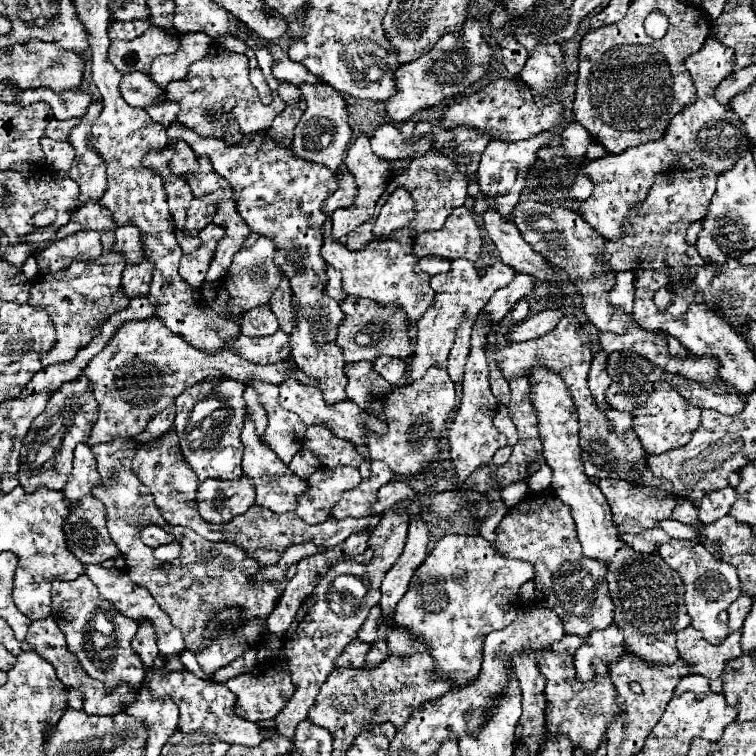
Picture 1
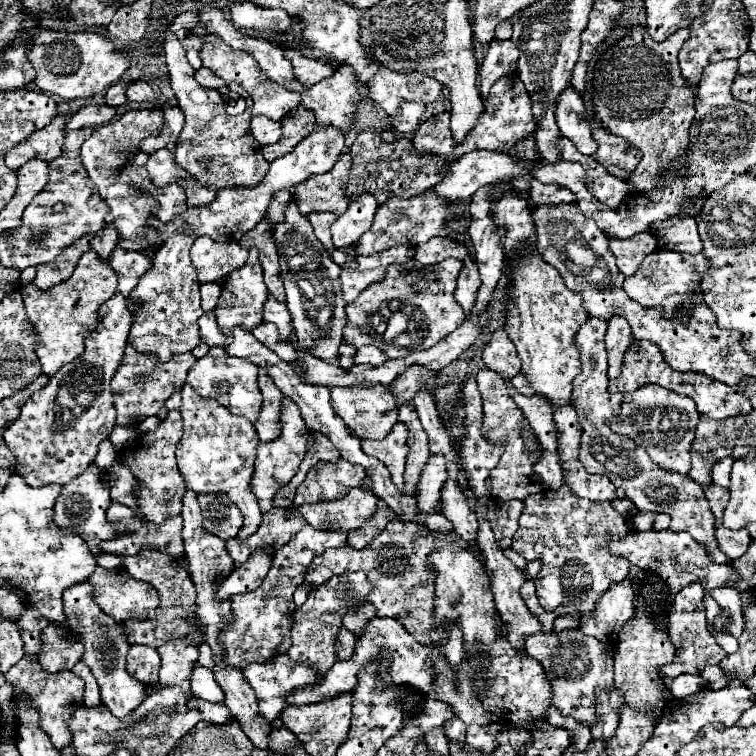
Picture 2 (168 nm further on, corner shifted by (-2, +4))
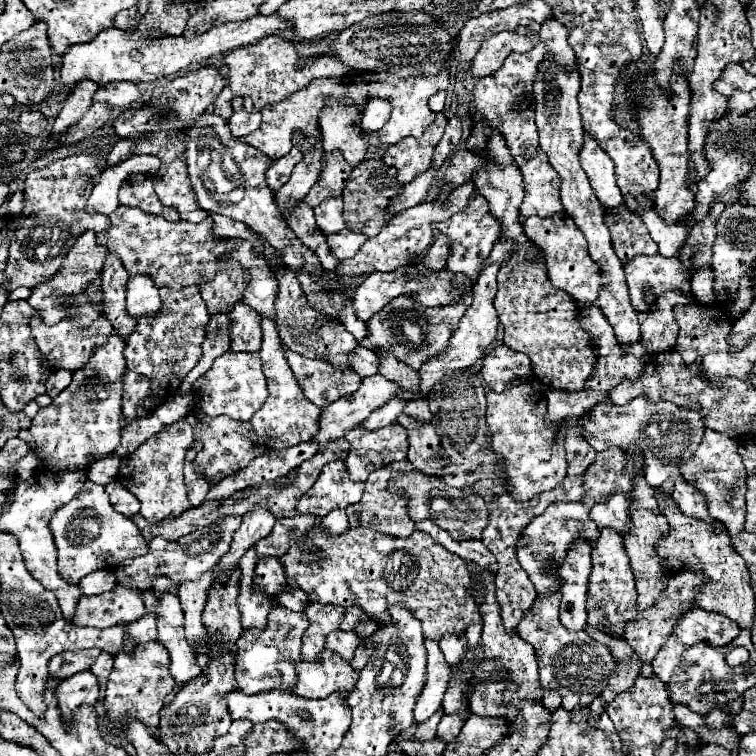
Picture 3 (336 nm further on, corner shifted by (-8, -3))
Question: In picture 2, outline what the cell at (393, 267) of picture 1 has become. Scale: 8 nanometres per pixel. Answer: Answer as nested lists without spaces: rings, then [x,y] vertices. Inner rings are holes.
[[[310,212],[310,214],[308,214],[308,220],[312,222],[316,236],[322,240],[322,244],[328,252],[334,250],[330,227],[331,224],[335,222],[336,218],[337,216],[332,212]]]

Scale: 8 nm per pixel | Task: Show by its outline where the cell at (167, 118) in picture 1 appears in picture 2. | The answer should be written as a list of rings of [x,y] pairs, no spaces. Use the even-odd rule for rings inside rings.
[[[142,80],[132,82],[128,86],[128,92],[126,94],[128,94],[128,100],[132,100],[132,102],[140,102],[140,104],[152,104],[154,102],[152,88],[146,82],[142,82]]]

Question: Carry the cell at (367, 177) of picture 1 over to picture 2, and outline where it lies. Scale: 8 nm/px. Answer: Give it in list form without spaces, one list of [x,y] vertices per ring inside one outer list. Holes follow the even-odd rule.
[[[364,192],[362,196],[354,198],[348,206],[348,210],[336,218],[332,224],[332,242],[336,248],[344,248],[354,244],[370,226],[374,220],[374,212],[378,208],[376,196],[370,196],[370,192]]]

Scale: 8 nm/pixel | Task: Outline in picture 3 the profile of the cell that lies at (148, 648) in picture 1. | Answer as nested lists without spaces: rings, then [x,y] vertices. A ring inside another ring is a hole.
[[[156,641],[146,643],[146,645],[138,645],[136,649],[138,649],[136,655],[118,653],[114,657],[114,667],[108,677],[106,695],[102,699],[102,703],[106,707],[106,717],[110,721],[108,731],[116,731],[114,735],[124,735],[122,731],[126,729],[126,723],[136,719],[148,727],[148,733],[154,739],[160,739],[160,731],[158,731],[160,729],[160,715],[158,713],[164,705],[164,697],[176,685],[168,673],[170,657],[168,657],[168,651]]]

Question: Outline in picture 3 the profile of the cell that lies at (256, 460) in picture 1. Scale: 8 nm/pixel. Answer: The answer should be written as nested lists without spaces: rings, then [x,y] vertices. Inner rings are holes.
[[[226,351],[224,355],[220,355],[220,359],[216,359],[216,363],[210,367],[210,371],[206,371],[194,383],[192,393],[194,393],[194,405],[210,417],[228,415],[232,419],[250,421],[252,415],[264,405],[264,401],[268,397],[260,355]]]

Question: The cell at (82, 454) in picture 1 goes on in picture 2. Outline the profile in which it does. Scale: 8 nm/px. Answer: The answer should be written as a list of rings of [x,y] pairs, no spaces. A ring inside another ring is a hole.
[[[92,462],[76,480],[62,486],[62,492],[60,492],[60,496],[56,500],[56,506],[54,506],[54,522],[58,526],[82,536],[88,542],[90,552],[94,556],[98,556],[98,554],[102,554],[100,548],[98,548],[100,540],[110,540],[118,532],[122,532],[122,530],[114,530],[106,520],[106,508],[110,504],[112,504],[112,500],[110,500],[110,486],[108,486],[108,480],[106,480],[106,472],[100,470]]]

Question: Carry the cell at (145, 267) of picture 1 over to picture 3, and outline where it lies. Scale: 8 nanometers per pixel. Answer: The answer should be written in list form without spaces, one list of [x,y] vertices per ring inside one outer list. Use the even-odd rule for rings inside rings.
[[[114,331],[108,343],[92,355],[92,359],[72,375],[72,383],[50,407],[44,407],[32,419],[30,435],[38,445],[38,471],[58,477],[64,471],[88,469],[90,455],[104,457],[120,443],[120,401],[122,375],[126,371],[124,339]],[[108,443],[108,447],[104,447]]]

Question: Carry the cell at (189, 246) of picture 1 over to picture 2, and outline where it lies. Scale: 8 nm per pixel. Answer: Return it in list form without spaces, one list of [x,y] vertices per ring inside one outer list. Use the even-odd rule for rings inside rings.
[[[200,236],[190,248],[190,260],[196,266],[198,282],[214,282],[226,278],[232,270],[240,268],[248,258],[248,250],[240,248],[236,242],[218,244],[210,236]]]

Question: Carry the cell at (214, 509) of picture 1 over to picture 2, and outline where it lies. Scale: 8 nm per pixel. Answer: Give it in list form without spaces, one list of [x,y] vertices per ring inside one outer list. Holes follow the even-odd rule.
[[[198,494],[198,504],[202,508],[204,516],[204,528],[210,534],[224,538],[232,538],[242,528],[242,512],[238,512],[238,506],[230,502],[226,494]]]

